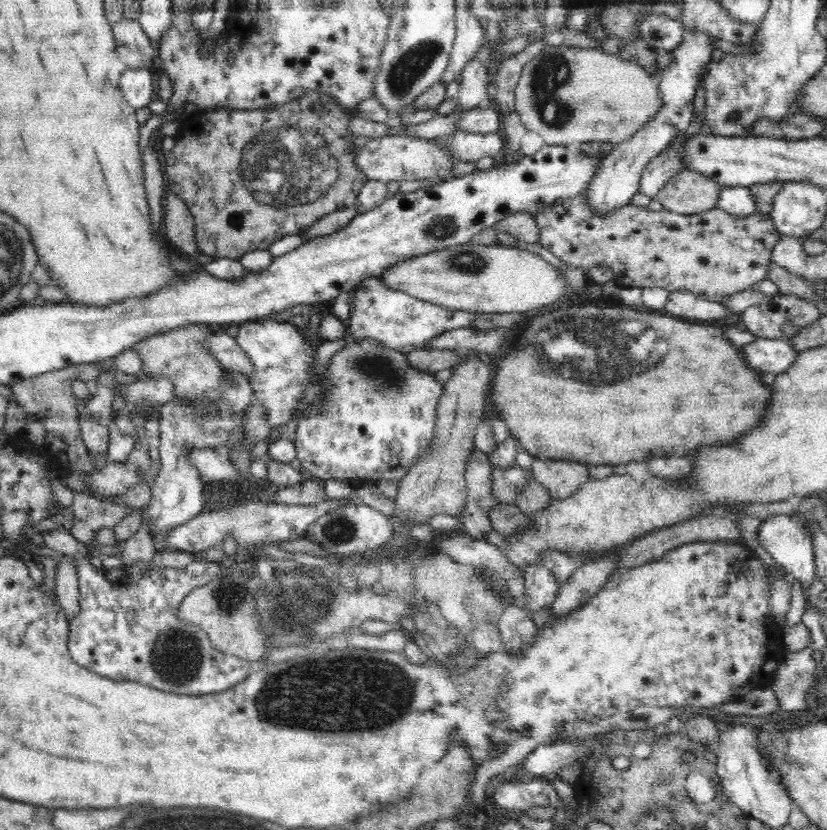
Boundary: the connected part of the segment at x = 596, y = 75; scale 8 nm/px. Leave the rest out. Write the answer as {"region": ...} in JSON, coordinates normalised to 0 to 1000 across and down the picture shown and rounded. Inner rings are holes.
{"region":[[[663,54],[634,80],[622,108],[622,120],[631,149],[637,157],[649,159],[665,176],[688,176],[696,171],[728,171],[745,176],[767,165],[776,152],[791,145],[800,130],[796,92],[785,89],[767,73],[723,59]]]}

